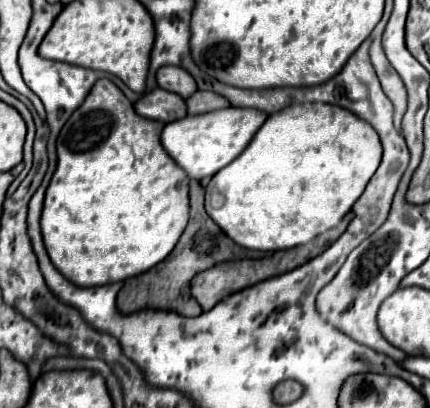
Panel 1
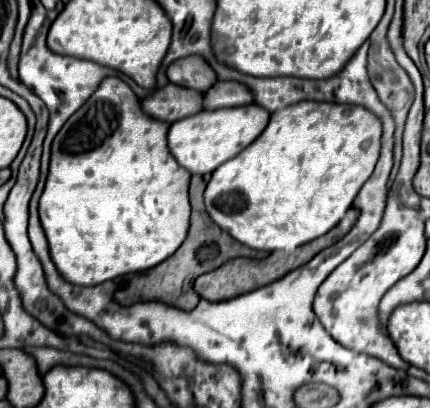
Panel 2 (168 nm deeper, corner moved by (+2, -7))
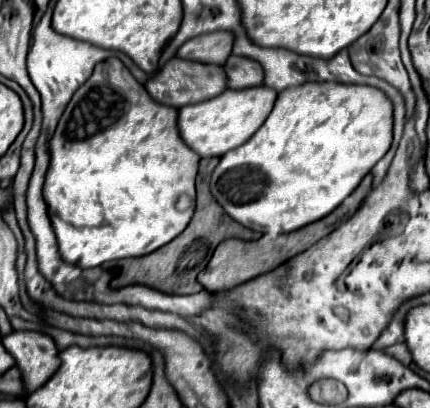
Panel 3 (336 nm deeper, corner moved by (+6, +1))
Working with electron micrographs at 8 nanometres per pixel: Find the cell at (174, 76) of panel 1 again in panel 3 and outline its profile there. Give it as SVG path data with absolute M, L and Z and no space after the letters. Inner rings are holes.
M213 32L213 34L203 34L197 38L191 38L185 42L177 56L187 58L187 60L197 60L197 62L211 62L211 64L225 64L225 60L231 56L235 36L233 32Z

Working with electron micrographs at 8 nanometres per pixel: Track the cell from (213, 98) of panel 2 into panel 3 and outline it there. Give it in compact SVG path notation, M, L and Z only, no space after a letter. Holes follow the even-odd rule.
M231 54L229 60L225 62L225 72L229 78L229 88L233 90L243 90L263 84L263 66L247 56Z

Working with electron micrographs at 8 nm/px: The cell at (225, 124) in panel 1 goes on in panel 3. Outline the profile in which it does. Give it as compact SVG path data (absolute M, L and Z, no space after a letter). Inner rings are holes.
M255 86L247 90L225 90L223 94L193 104L183 106L179 110L179 130L181 138L203 158L209 156L223 156L225 152L245 144L267 120L273 104L275 104L277 92L269 86Z

